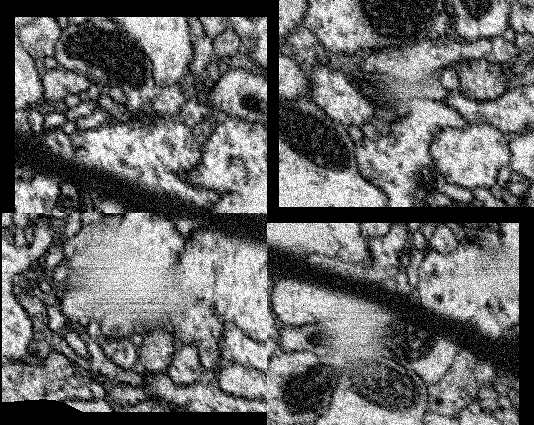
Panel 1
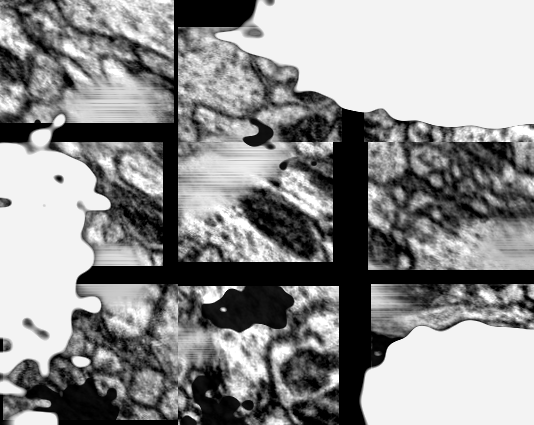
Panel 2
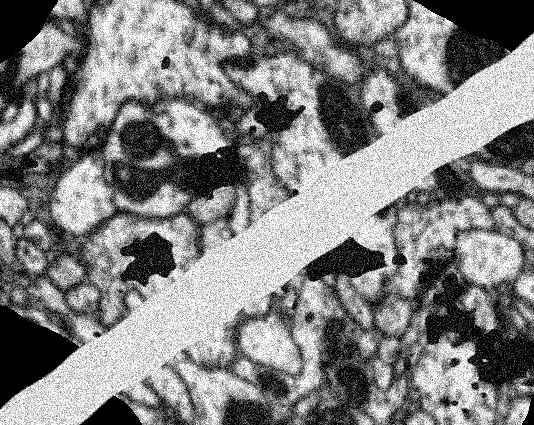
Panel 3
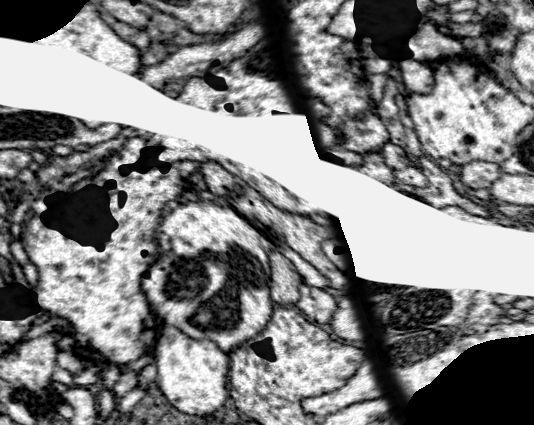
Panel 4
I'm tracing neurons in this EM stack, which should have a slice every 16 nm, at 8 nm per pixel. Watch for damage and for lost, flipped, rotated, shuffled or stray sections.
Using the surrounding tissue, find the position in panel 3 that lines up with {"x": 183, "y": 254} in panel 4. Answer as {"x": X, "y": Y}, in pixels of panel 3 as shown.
{"x": 158, "y": 127}

